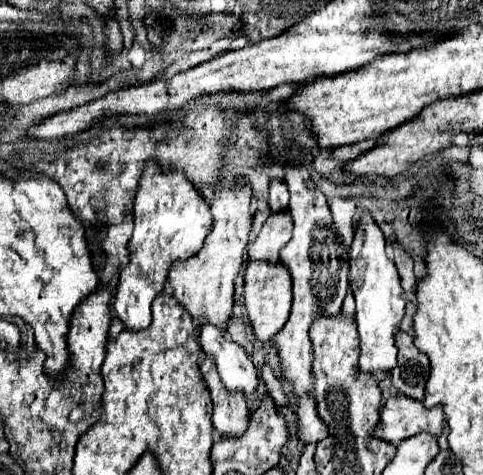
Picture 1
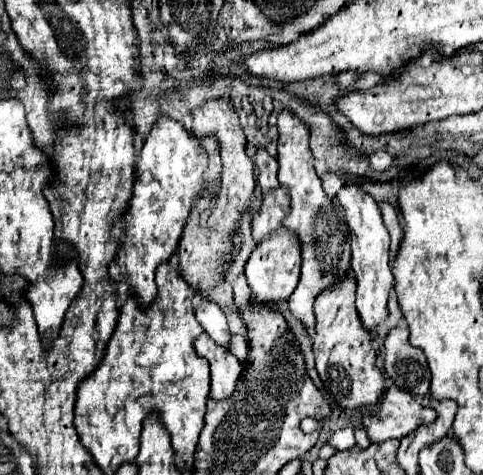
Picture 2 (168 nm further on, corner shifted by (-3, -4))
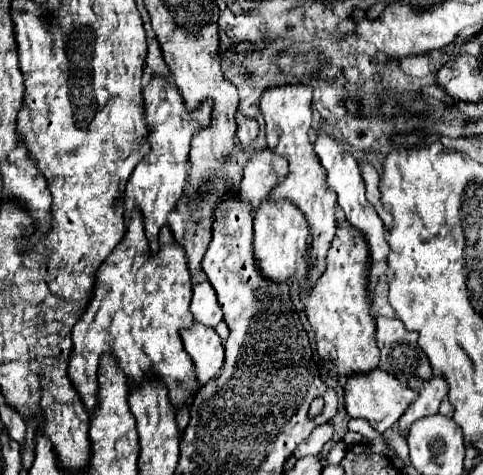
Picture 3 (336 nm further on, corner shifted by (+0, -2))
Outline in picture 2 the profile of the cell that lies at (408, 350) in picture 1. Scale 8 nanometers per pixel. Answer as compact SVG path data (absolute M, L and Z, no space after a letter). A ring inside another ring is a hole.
M405 325L393 327L385 337L385 371L395 387L411 395L427 395L431 371L421 349L409 343L409 329Z

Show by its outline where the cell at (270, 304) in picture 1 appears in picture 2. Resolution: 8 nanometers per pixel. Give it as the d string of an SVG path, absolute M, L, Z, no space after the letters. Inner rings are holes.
M279 227L253 249L245 265L245 277L257 301L279 303L295 291L299 283L299 269L301 269L301 241L297 239L297 233L293 233L291 229Z

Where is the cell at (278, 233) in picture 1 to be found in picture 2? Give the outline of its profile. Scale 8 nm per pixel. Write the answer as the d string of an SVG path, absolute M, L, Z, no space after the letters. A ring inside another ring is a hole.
M277 187L277 189L265 193L261 207L257 211L251 211L253 239L259 243L273 229L279 229L287 211L289 211L289 195L287 195L285 187Z

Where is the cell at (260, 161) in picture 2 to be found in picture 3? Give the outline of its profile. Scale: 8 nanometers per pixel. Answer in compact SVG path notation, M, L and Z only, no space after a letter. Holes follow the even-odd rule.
M240 119L240 123L238 123L238 139L240 139L244 151L248 151L250 143L254 139L258 139L258 131L260 129L258 129L258 123L254 119Z

